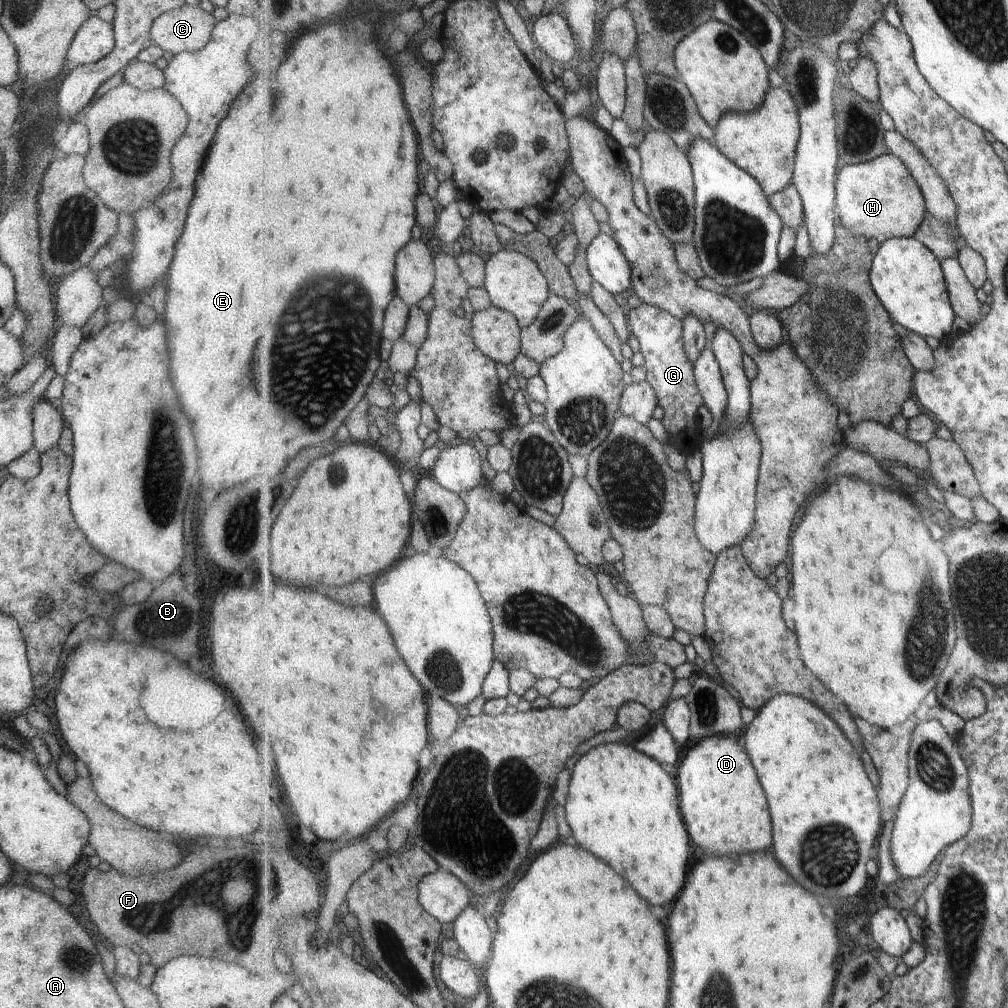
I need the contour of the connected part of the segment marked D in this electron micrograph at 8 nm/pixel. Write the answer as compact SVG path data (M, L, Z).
M715 734L701 740L687 752L682 767L679 768L679 798L683 800L681 808L683 818L687 820L687 830L701 848L717 856L767 850L773 844L773 826L767 796L763 792L762 784L759 784L749 754L739 746L737 738Z

